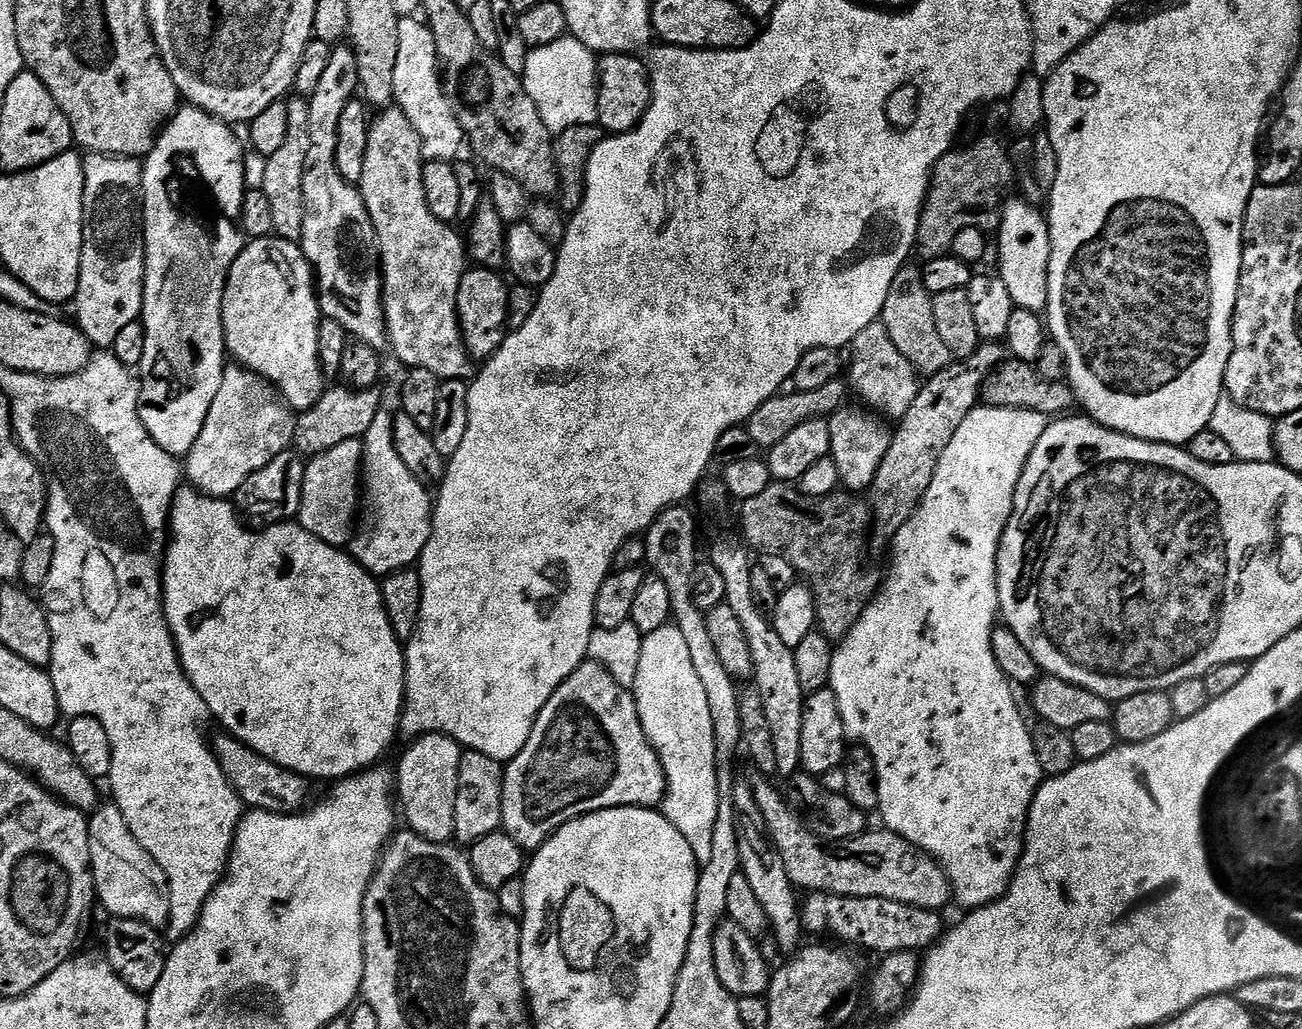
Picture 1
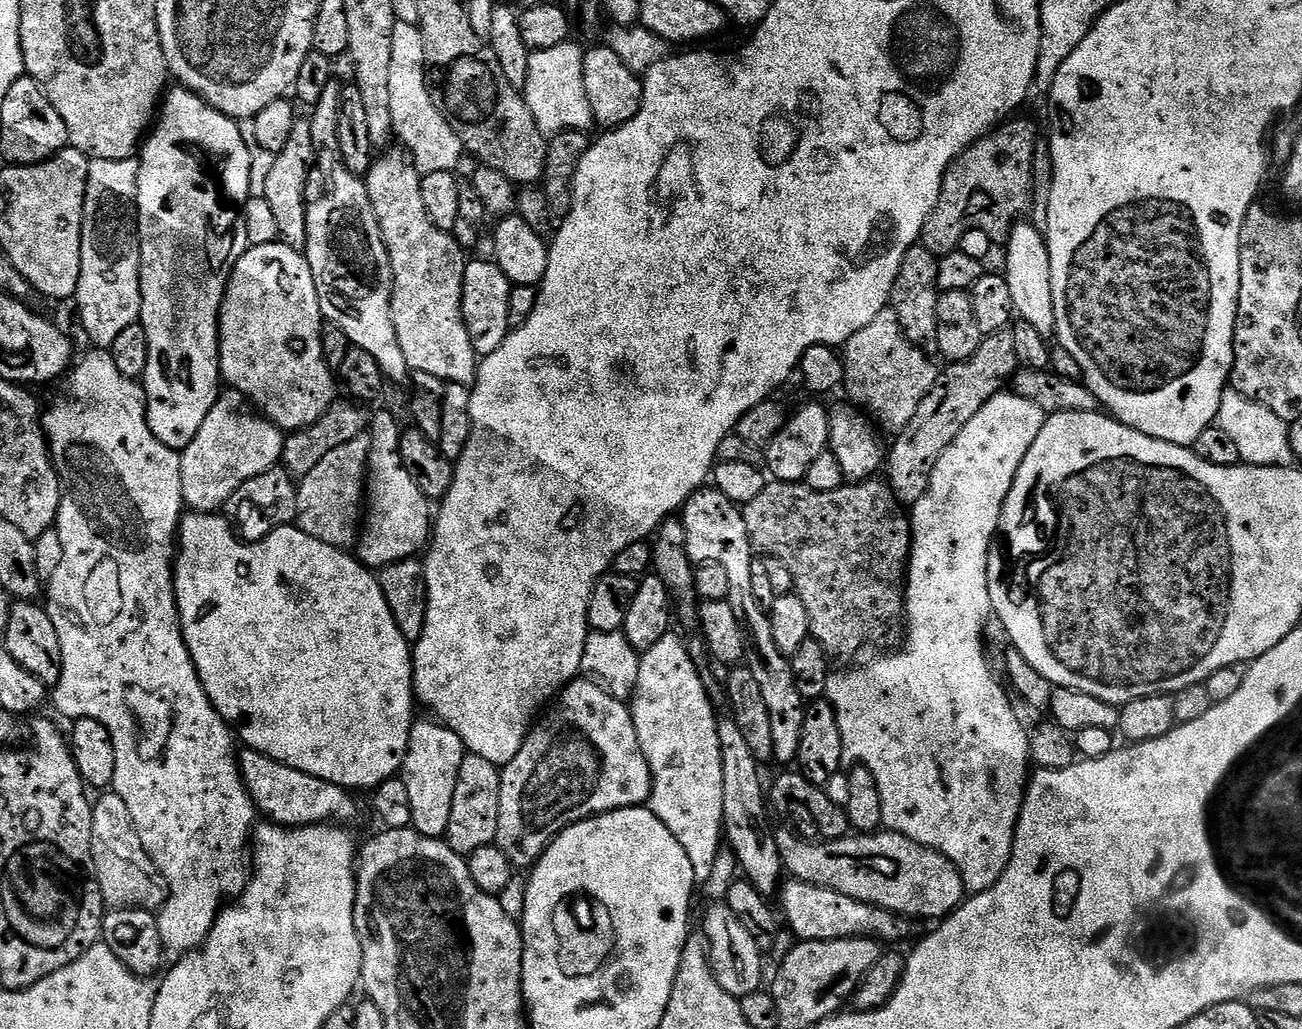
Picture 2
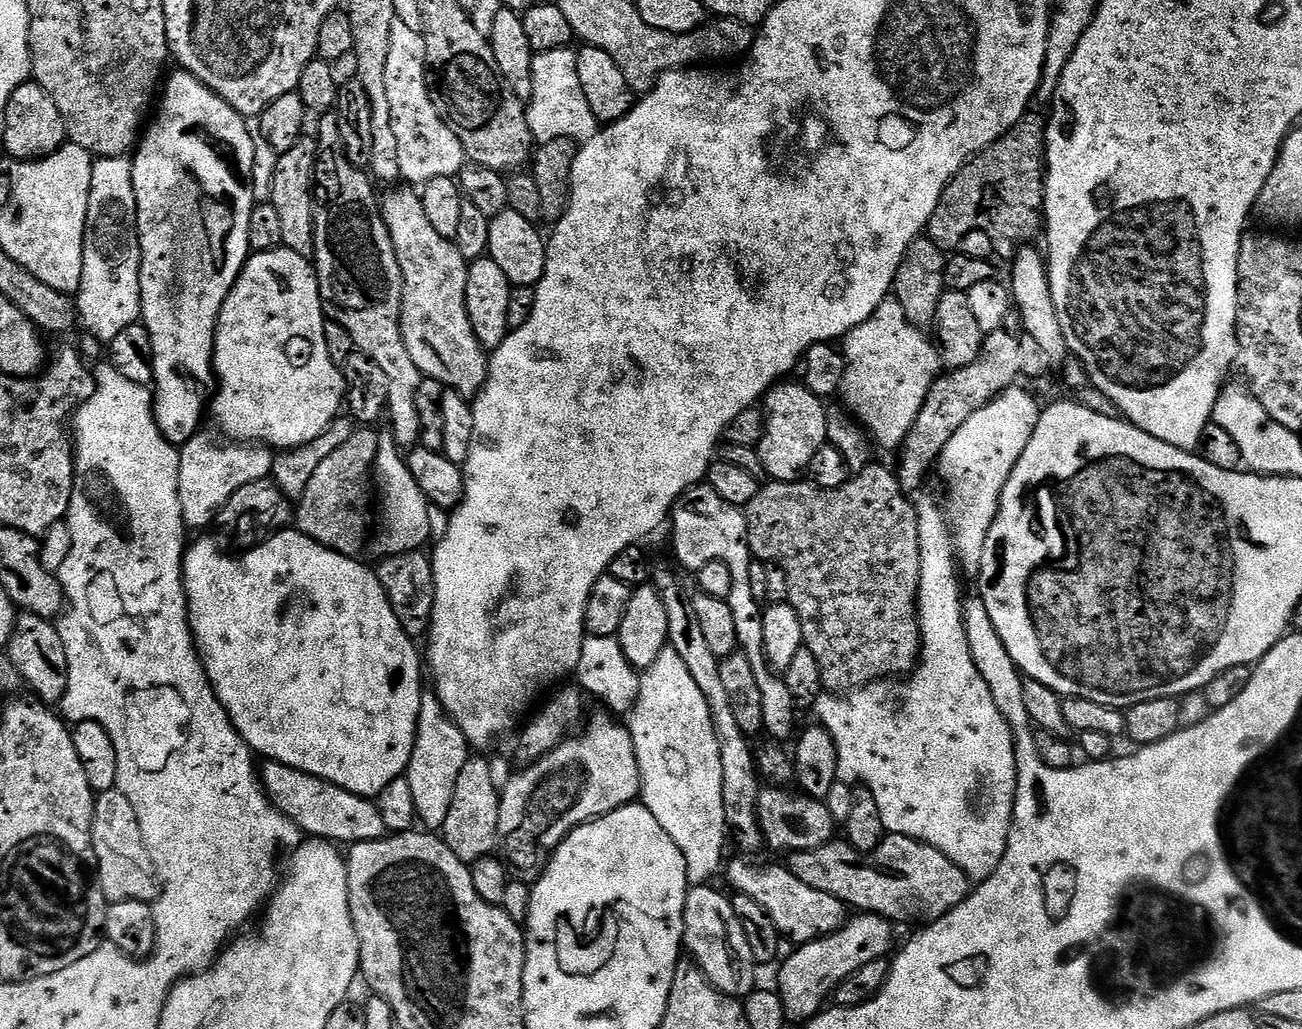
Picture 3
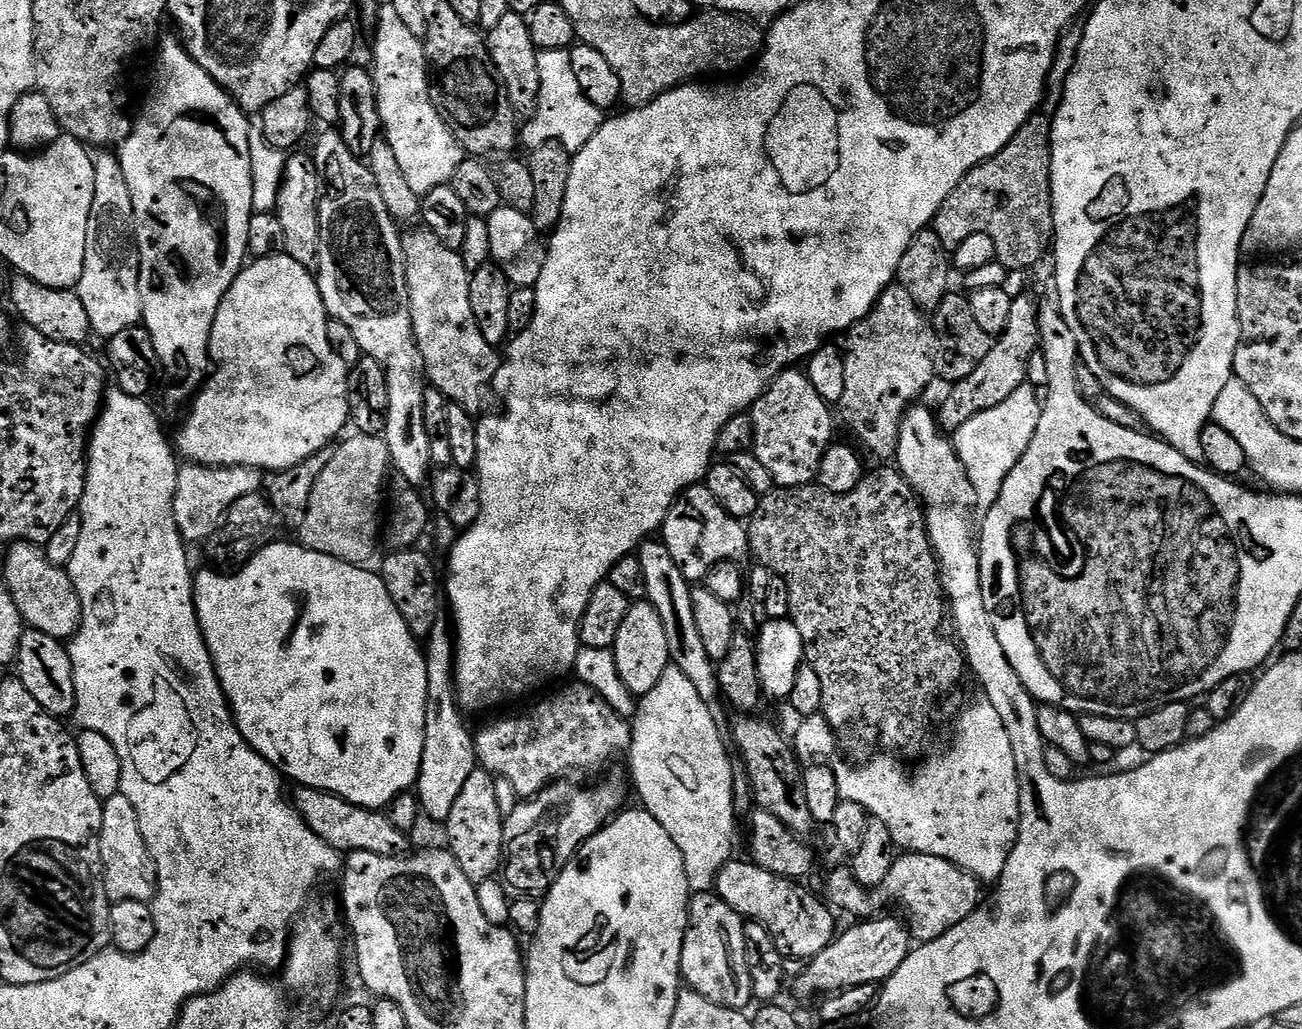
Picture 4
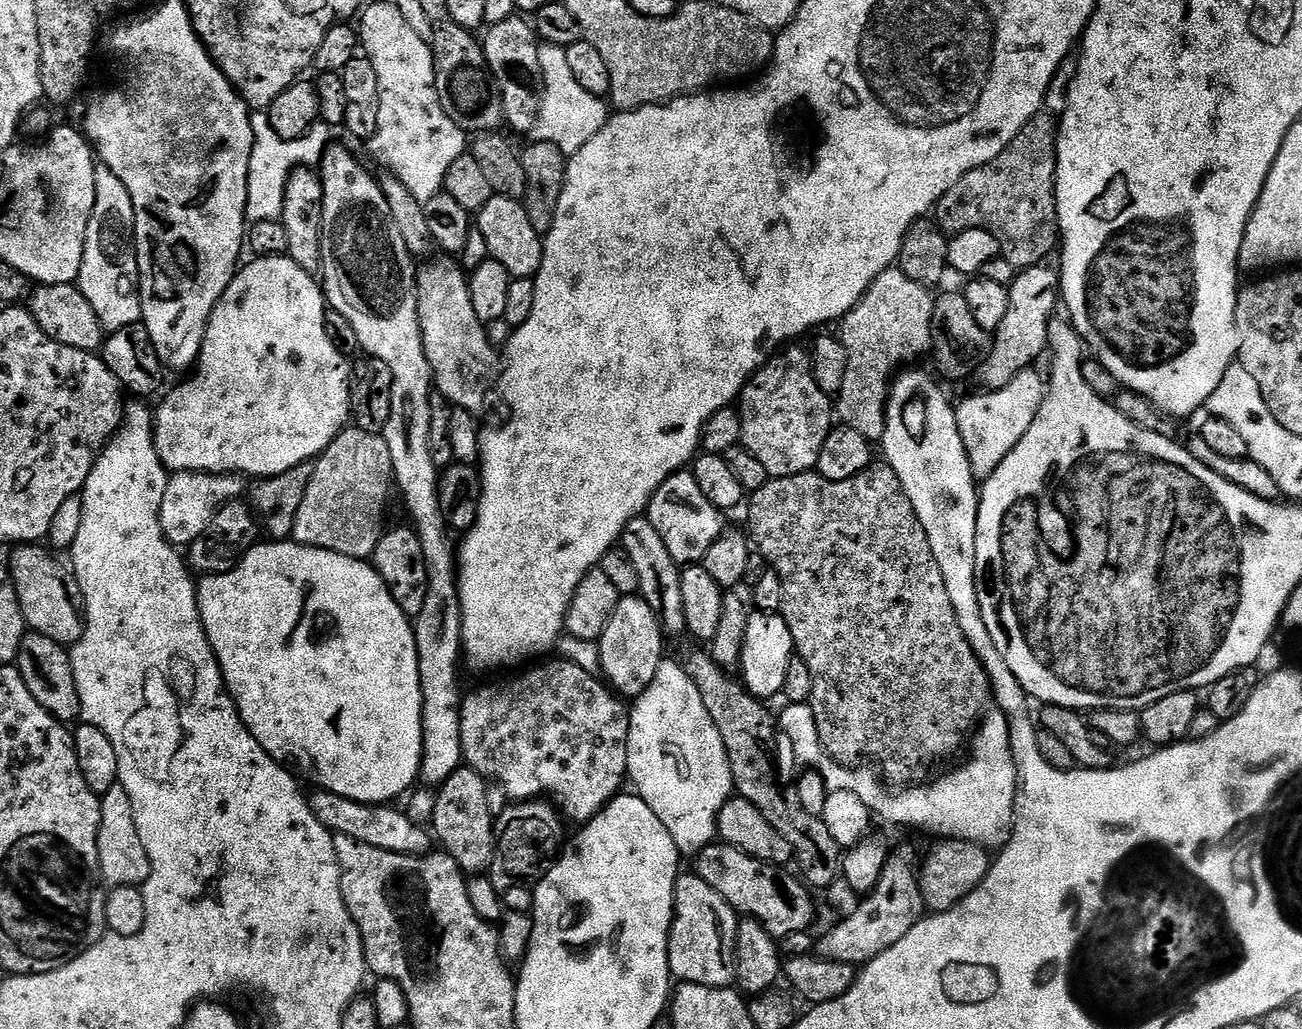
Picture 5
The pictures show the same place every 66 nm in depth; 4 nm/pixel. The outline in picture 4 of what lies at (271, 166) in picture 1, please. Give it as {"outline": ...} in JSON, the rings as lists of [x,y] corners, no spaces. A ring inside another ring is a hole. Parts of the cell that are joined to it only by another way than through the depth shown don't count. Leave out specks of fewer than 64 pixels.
{"outline":[[[296,150],[284,161],[284,173],[280,178],[280,189],[276,199],[275,214],[278,222],[282,222],[282,238],[284,239],[283,255],[294,258],[298,263],[312,266],[320,259],[320,198],[322,181],[316,167],[315,159],[304,150]]]}

